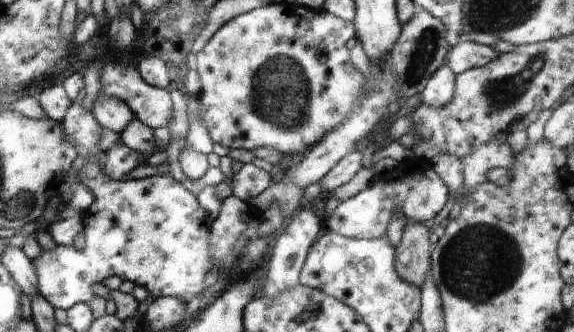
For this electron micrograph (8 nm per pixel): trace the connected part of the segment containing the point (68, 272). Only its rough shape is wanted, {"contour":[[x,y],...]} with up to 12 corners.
{"contour":[[96,164],[85,248],[43,250],[39,294],[68,310],[118,276],[154,298],[206,289],[211,219],[170,174]]}

